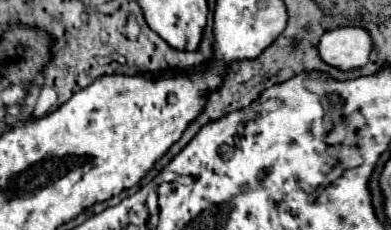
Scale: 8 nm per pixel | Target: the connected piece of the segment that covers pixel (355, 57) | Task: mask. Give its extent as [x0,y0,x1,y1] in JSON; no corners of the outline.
[320,26,372,70]

